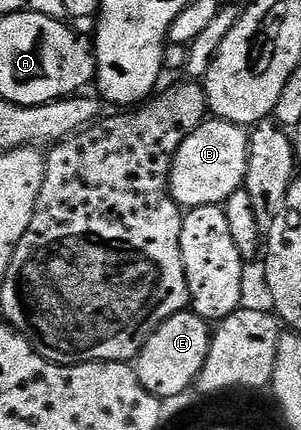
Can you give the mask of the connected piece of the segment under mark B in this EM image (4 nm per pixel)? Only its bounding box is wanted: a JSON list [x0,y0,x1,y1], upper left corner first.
[170,117,250,209]

